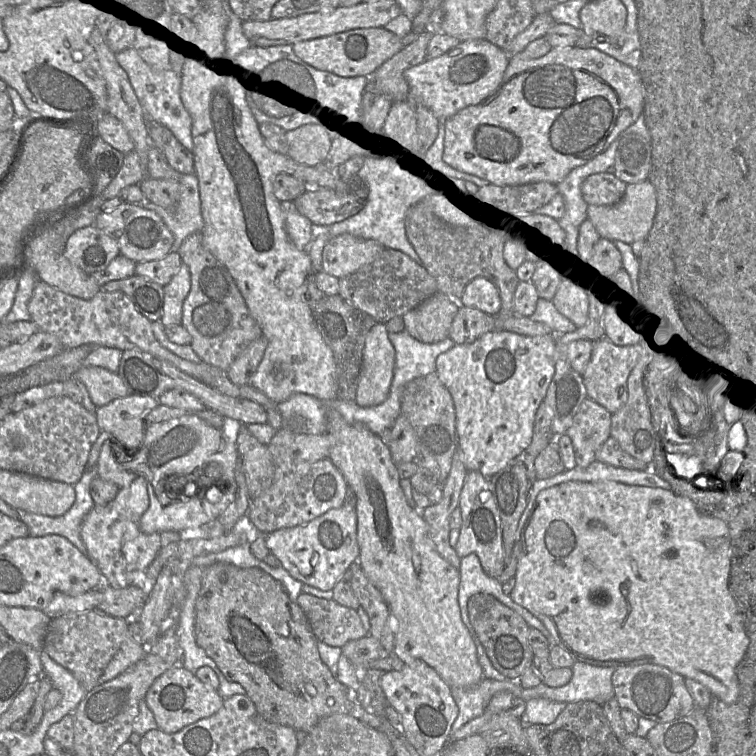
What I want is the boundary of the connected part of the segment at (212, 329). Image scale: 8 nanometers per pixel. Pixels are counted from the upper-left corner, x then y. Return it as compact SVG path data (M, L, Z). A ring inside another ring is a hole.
M202 232L190 234L178 249L191 276L189 294L183 303L181 325L191 334L190 346L201 361L225 371L240 353L262 336L233 277L202 243Z

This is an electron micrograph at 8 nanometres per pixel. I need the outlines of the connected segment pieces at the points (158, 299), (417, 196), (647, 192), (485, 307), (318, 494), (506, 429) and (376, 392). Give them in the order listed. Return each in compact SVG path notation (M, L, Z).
M133 275L101 286L100 292L118 292L127 296L136 309L151 322L159 321L163 312L164 288L145 277Z
M363 163L357 176L366 182L369 186L369 195L363 209L356 215L351 216L341 222L330 226L317 226L312 224L312 239L308 245L308 254L312 263L312 273L322 272L322 252L327 241L341 234L350 234L362 239L372 239L379 242L385 249L400 251L410 257L418 265L421 260L408 241L405 233L405 214L407 210L426 199L426 197L446 197L455 204L469 206L471 192L458 190L455 185L431 174L431 179L435 189L420 188L413 178L408 168L401 166L392 166L388 163Z
M649 179L627 184L622 198L613 205L588 205L587 218L601 238L632 244L645 240L656 214L656 191Z
M483 277L471 280L458 301L460 306L496 316L501 309L501 298L497 287Z
M286 428L277 430L267 447L275 464L274 480L265 492L250 501L246 514L258 530L271 533L303 525L330 509L342 507L348 484L329 458L313 463L302 460L296 451L295 433Z
M495 329L470 344L455 344L437 357L435 373L452 396L456 414L457 447L468 472L479 471L490 479L530 445L536 411L544 401L555 373L555 342L556 335L553 333L529 337Z
M377 323L368 332L356 392L356 404L374 407L390 394L394 378L395 350L384 324Z

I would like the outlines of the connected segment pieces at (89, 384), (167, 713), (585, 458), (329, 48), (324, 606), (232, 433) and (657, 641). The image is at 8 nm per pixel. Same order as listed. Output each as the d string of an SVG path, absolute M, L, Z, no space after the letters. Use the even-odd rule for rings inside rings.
M81 366L74 374L74 379L81 382L96 407L107 405L115 399L129 395L129 391L115 372L105 368Z
M181 665L168 669L151 685L145 696L158 729L165 733L176 733L184 727L214 715L223 706L218 690L202 683L193 672Z
M589 398L582 402L566 432L574 448L576 467L585 468L596 460L596 452L610 437L611 416Z
M383 27L355 28L325 37L299 41L292 45L296 56L312 67L346 78L370 77L403 47L402 39Z
M301 593L296 603L307 617L317 640L329 646L341 648L349 641L369 634L356 610L342 606L333 599Z
M195 414L160 423L145 422L141 447L128 449L115 437L103 443L97 476L116 484L119 489L129 486L137 477L146 480L149 507L140 519L142 532L193 531L215 523L233 499L239 459L236 438L237 429L230 422L227 428L218 429ZM202 460L206 463L198 466ZM171 477L179 480L165 488L165 480Z
M568 481L539 492L525 524L516 530L516 542L518 540L520 540L520 555L515 574L516 581L509 596L515 603L540 619L555 643L571 653L576 661L615 668L656 664L684 678L698 681L714 697L727 704L738 700L740 687L736 668L743 660L750 640L745 628L745 613L742 612L730 590L730 530L724 520L701 510L690 498L669 489L628 485L616 481Z

